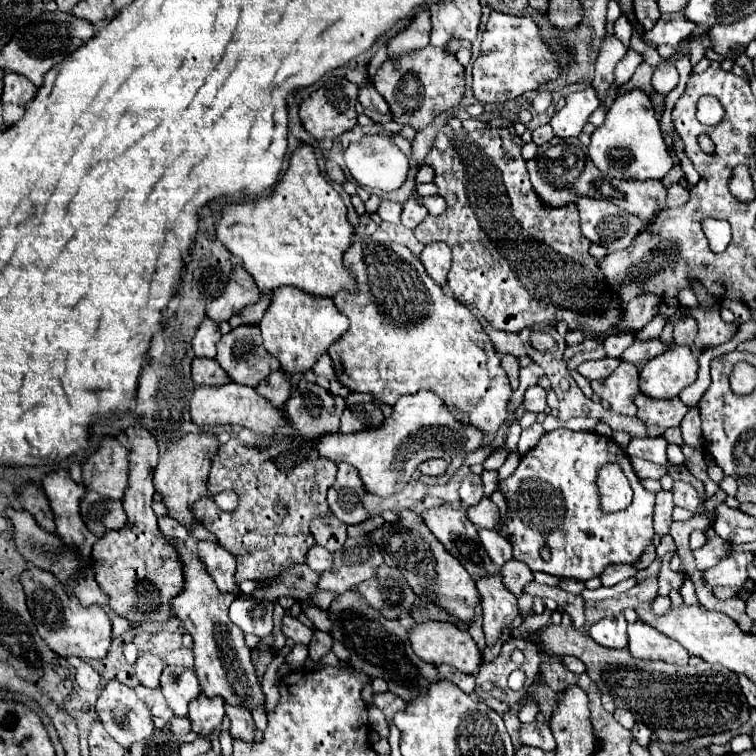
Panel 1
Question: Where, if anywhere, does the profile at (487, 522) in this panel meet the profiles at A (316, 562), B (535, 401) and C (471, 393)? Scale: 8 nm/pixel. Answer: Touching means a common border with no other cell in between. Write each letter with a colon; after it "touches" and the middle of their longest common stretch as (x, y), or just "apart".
A: apart
B: apart
C: apart

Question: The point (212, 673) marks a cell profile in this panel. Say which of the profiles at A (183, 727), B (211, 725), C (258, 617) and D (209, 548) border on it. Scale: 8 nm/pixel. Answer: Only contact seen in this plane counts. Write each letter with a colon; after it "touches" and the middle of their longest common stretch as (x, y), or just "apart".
A: apart
B: touches (214, 696)
C: touches (231, 619)
D: touches (212, 578)

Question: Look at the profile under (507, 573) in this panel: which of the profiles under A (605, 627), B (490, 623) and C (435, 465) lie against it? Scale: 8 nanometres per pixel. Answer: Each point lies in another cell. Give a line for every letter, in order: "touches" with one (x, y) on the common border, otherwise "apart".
A: apart
B: touches (505, 587)
C: apart

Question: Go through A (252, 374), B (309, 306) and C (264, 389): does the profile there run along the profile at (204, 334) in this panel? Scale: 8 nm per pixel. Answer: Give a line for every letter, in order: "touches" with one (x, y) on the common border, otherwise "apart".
A: touches (216, 346)
B: apart
C: apart

